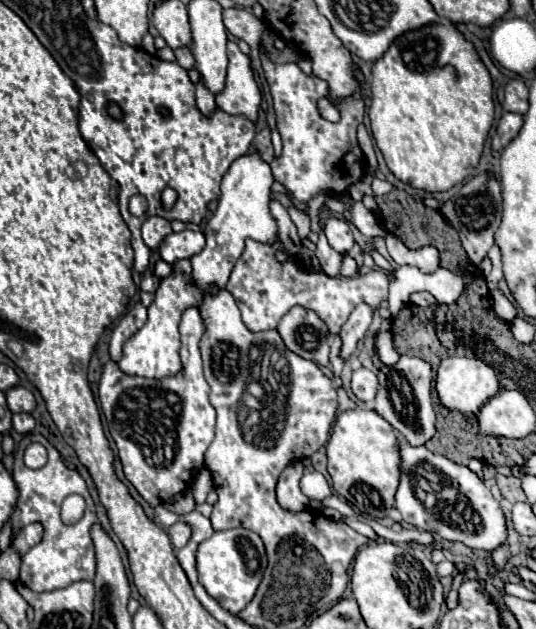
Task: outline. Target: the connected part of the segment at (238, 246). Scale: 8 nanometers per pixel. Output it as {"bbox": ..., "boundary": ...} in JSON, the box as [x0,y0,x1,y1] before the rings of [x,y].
{"bbox":[190,155,278,295],"boundary":[[[244,155],[230,165],[228,173],[222,179],[222,197],[218,201],[218,207],[214,215],[208,219],[204,229],[206,247],[202,253],[190,257],[192,265],[190,281],[202,291],[202,295],[206,293],[216,295],[220,289],[224,289],[234,263],[240,259],[244,251],[244,241],[248,237],[262,239],[262,243],[274,241],[278,227],[268,209],[272,183],[274,177],[270,165],[264,163],[258,155]]]}

